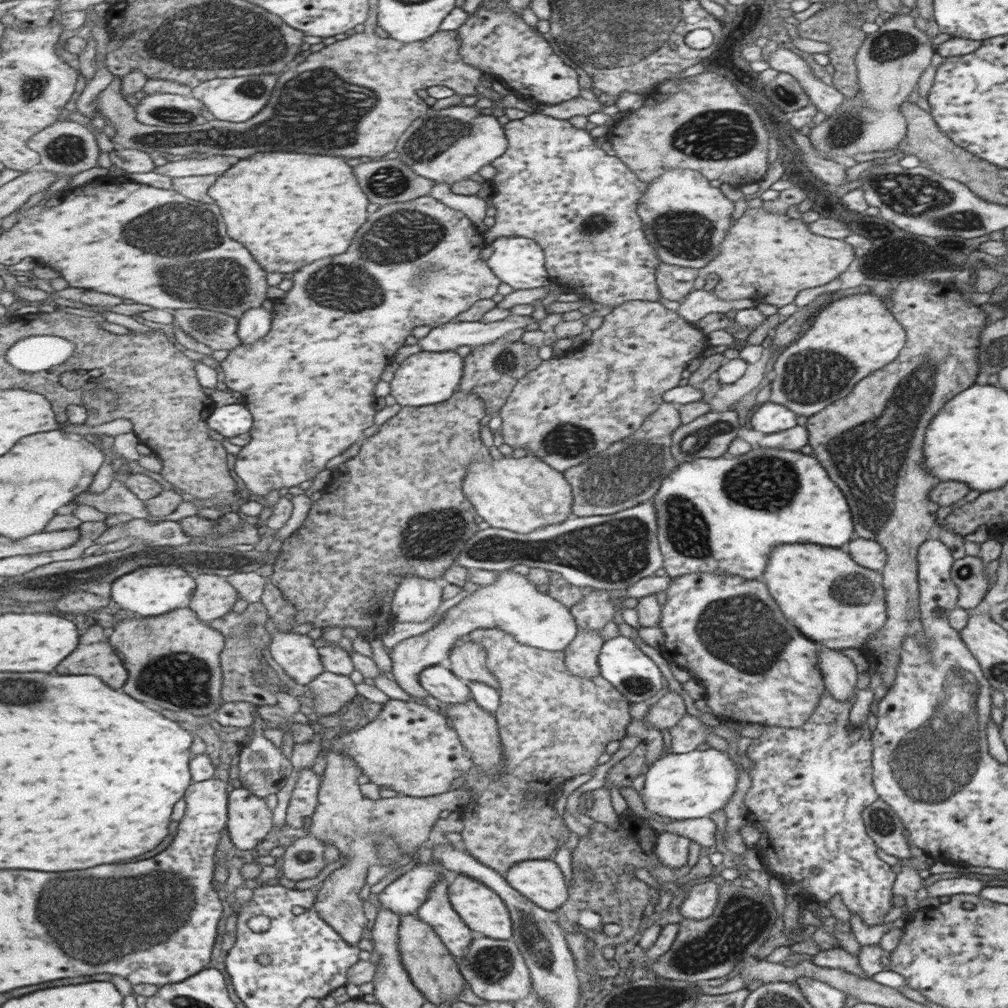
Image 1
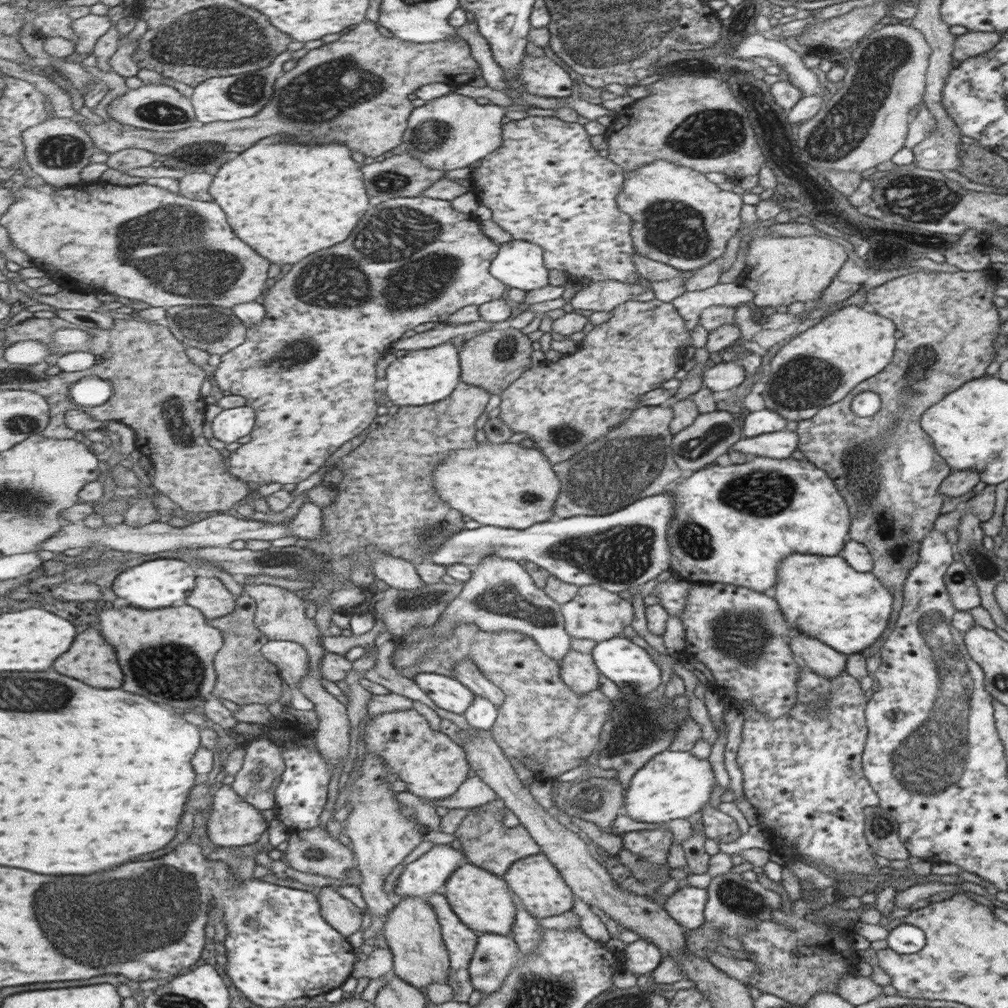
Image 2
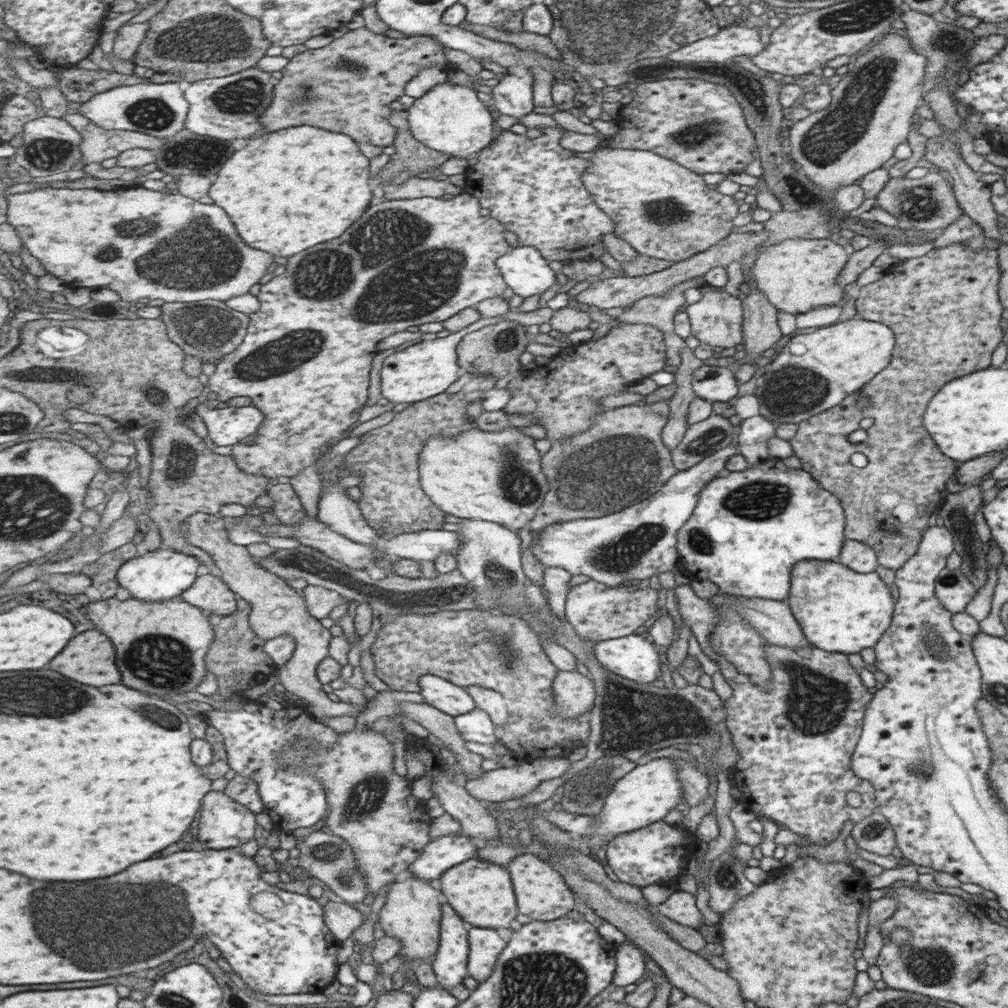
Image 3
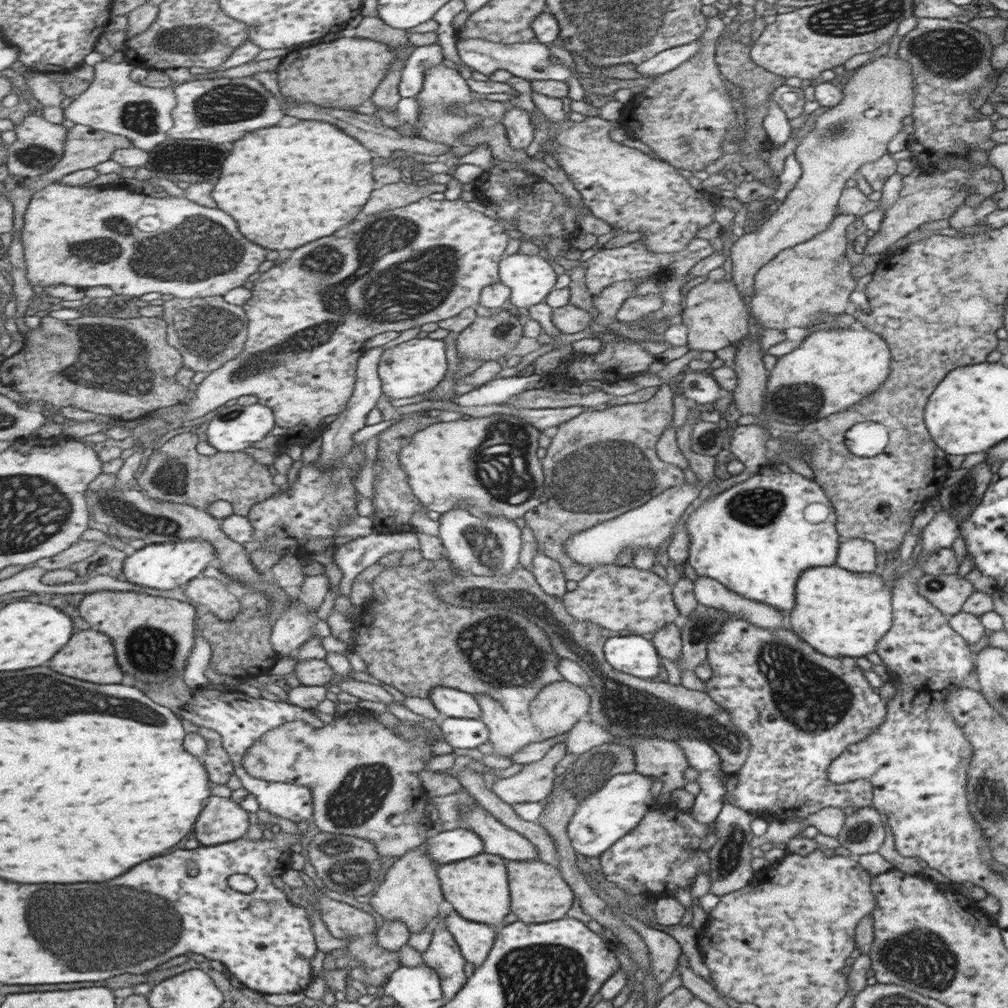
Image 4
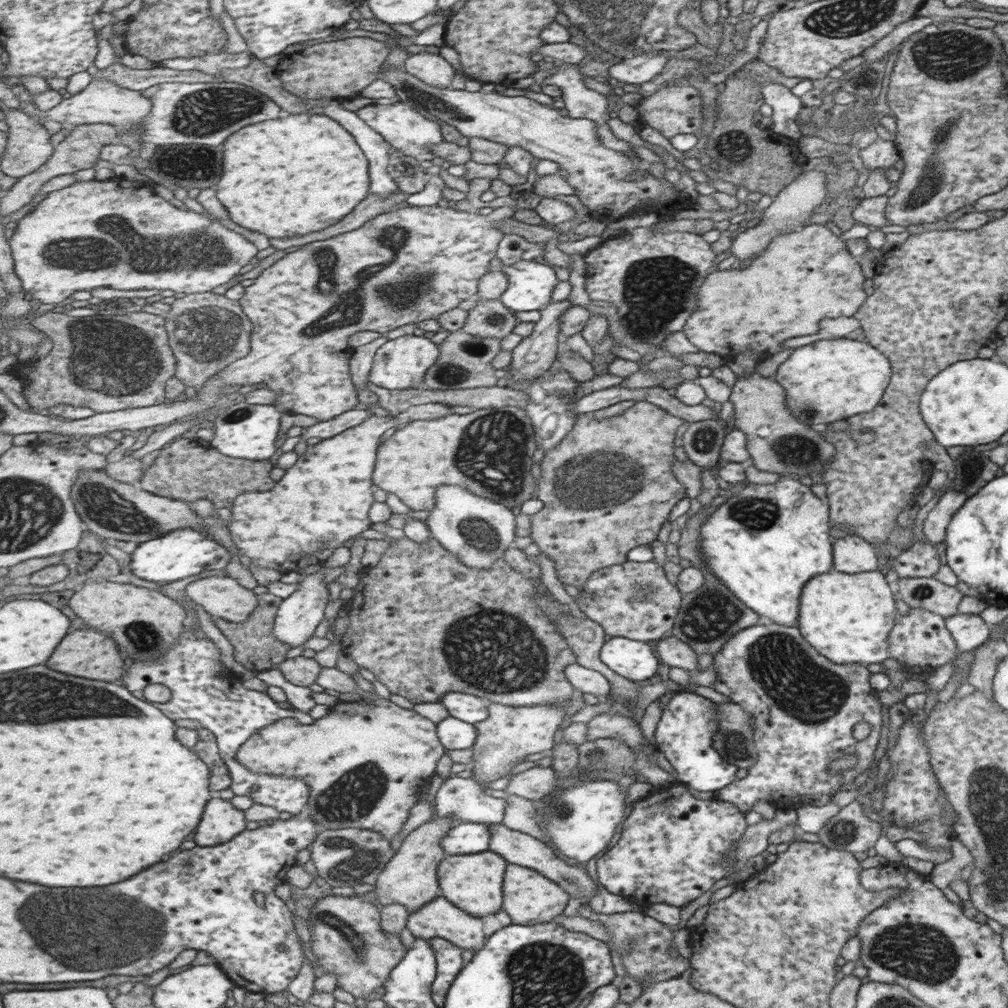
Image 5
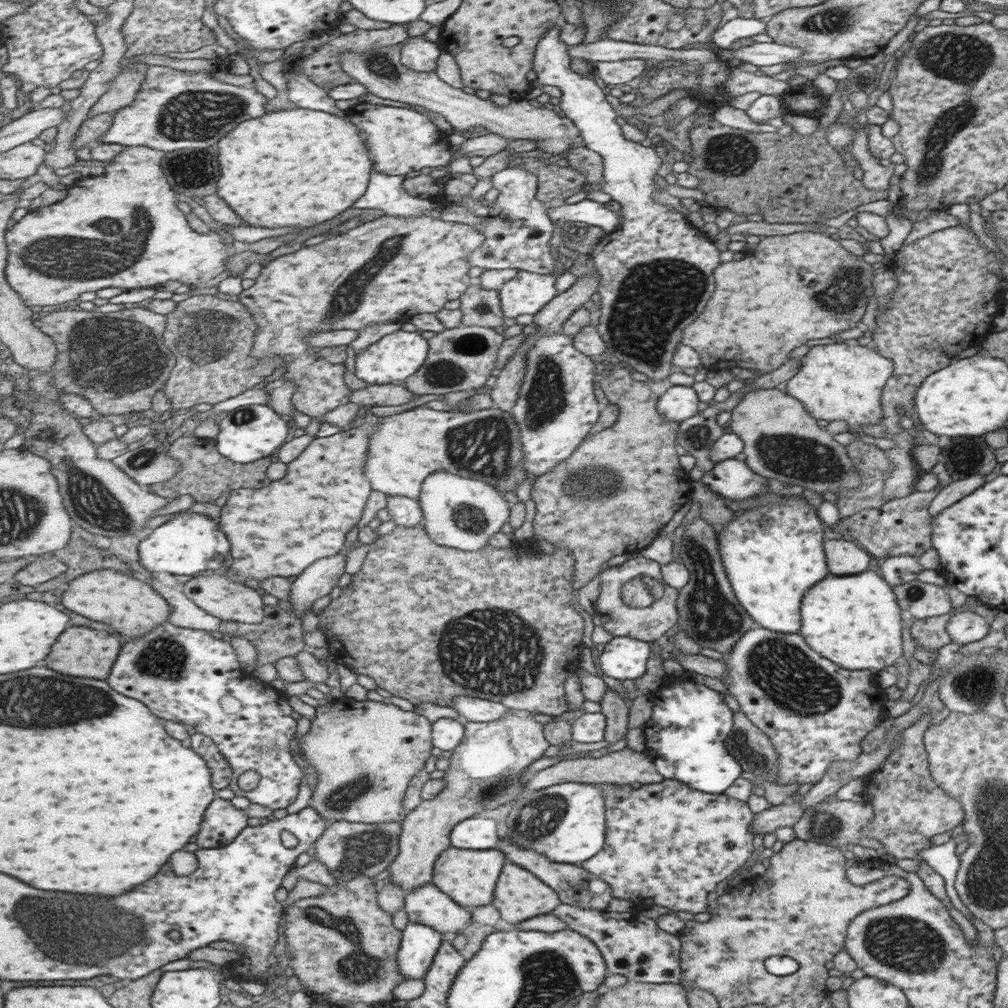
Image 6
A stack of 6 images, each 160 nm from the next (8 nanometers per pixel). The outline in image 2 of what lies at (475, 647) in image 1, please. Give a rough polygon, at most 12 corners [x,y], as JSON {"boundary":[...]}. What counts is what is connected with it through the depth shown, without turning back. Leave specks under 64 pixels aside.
{"boundary":[[474,659],[456,664],[456,679],[498,708],[503,691],[487,680]]}

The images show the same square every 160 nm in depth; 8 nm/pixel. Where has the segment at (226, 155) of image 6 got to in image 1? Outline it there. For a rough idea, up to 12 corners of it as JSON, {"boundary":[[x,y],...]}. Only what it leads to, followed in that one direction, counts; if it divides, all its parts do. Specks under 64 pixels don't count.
{"boundary":[[254,154],[209,192],[267,272],[347,252],[369,220],[333,156]]}

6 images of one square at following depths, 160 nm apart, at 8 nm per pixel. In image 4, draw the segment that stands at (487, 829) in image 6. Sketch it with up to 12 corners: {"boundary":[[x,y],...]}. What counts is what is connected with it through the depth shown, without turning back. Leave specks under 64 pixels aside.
{"boundary":[[434,830],[426,850],[441,866],[473,858],[484,845],[472,830]]}

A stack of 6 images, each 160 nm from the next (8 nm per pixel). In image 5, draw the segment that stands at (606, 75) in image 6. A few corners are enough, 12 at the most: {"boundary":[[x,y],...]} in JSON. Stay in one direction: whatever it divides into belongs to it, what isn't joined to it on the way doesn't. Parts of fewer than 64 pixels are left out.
{"boundary":[[665,54],[623,59],[608,73],[620,83],[638,86],[659,75]]}

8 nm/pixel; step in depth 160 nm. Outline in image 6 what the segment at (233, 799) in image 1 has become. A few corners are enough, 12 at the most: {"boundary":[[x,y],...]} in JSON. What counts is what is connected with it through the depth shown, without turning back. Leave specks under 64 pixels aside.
{"boundary":[[217,798],[197,834],[203,848],[230,845],[249,826],[248,814]]}

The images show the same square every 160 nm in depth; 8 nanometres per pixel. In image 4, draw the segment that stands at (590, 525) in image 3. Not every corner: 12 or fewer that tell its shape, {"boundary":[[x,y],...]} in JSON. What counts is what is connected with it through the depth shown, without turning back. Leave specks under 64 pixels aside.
{"boundary":[[697,479],[599,522],[563,545],[573,562],[615,566],[624,549],[657,552]]}

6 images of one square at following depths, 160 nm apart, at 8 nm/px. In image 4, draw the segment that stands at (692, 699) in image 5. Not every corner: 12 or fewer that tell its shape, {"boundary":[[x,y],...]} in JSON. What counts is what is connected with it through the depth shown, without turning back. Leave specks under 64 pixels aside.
{"boundary":[[686,736],[681,747],[688,766],[699,772],[690,814],[712,824],[721,810],[725,785],[720,758],[703,741]]}

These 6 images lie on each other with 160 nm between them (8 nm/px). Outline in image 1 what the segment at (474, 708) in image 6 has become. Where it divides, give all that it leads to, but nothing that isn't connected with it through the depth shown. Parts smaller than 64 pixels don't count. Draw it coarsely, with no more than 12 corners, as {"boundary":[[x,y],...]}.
{"boundary":[[443,666],[430,667],[420,681],[449,705],[472,698],[468,682]]}

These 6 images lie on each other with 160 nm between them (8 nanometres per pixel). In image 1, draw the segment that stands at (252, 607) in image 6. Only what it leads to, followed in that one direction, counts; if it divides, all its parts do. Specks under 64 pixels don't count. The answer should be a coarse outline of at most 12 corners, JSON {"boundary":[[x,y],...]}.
{"boundary":[[201,573],[190,608],[210,622],[229,614],[237,590],[225,576]]}

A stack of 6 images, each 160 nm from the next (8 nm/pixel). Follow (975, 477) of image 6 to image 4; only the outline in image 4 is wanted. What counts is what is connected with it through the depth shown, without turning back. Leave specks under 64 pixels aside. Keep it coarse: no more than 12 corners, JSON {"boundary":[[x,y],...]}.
{"boundary":[[936,511],[919,534],[922,552],[949,549],[960,536],[956,519]]}

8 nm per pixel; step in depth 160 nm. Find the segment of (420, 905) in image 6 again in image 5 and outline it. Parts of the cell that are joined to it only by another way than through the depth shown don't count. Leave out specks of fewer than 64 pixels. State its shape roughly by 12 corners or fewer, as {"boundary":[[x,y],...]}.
{"boundary":[[443,896],[411,913],[416,939],[479,951],[481,920]]}

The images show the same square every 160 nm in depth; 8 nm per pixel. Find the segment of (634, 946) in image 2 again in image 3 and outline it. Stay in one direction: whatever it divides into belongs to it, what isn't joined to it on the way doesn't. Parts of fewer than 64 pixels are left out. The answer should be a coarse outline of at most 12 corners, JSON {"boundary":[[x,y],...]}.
{"boundary":[[619,944],[614,986],[633,984],[644,975],[644,954]]}

